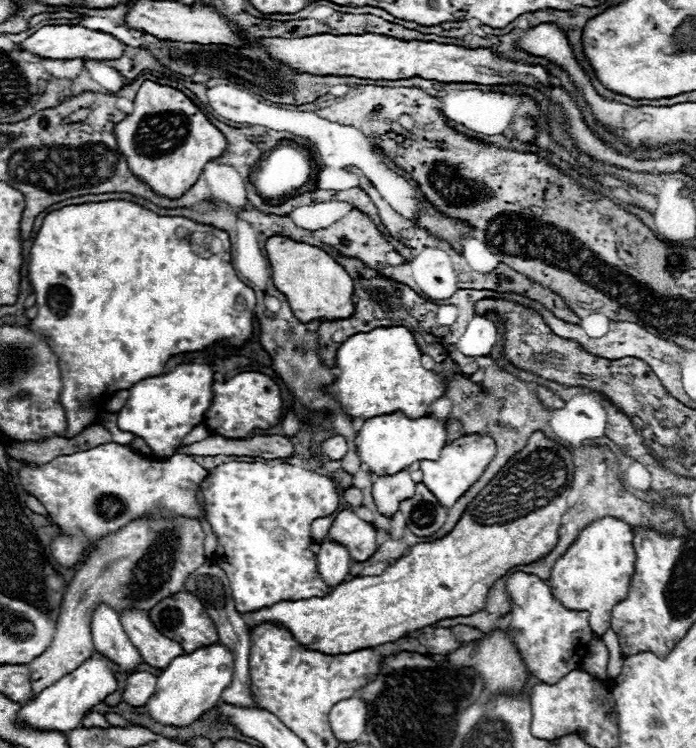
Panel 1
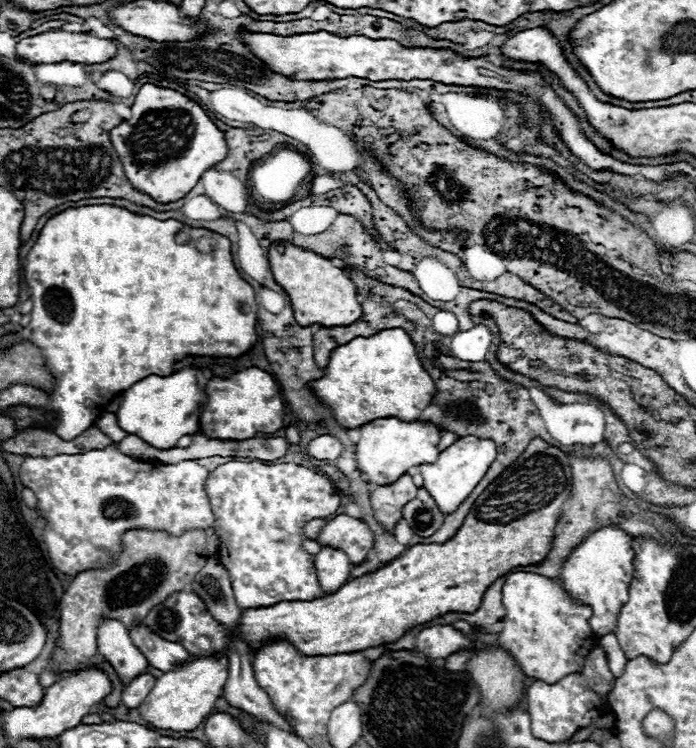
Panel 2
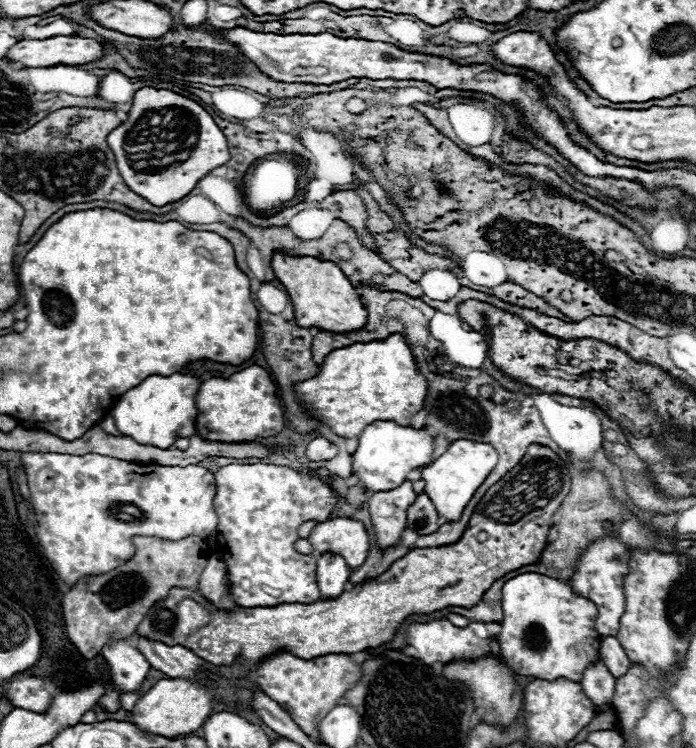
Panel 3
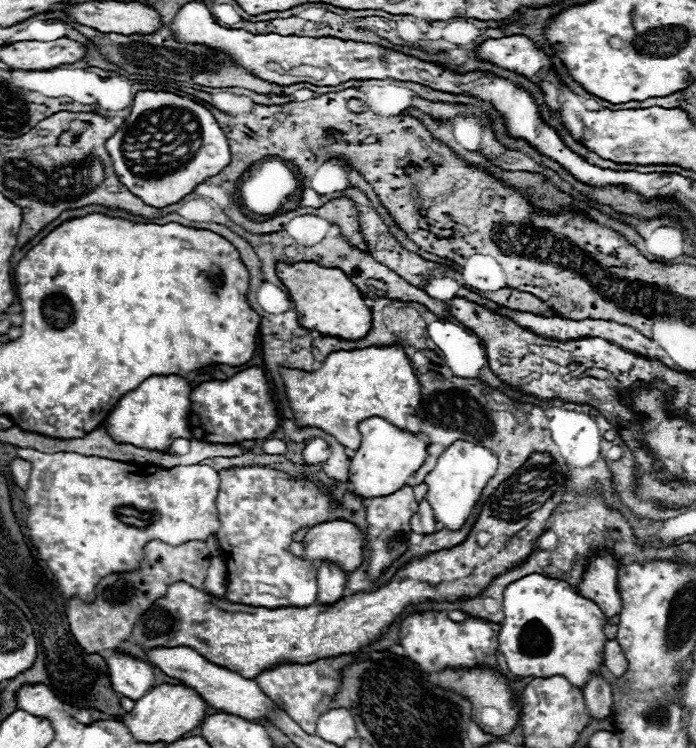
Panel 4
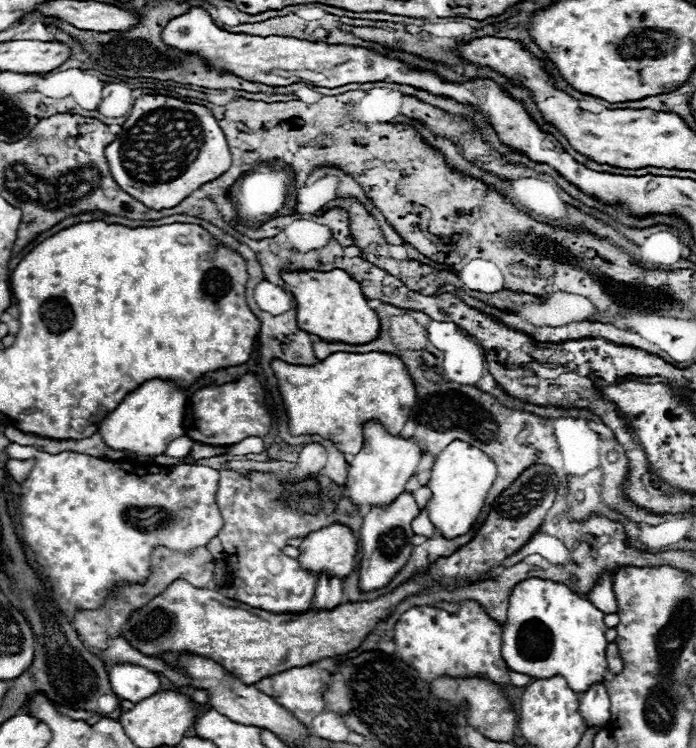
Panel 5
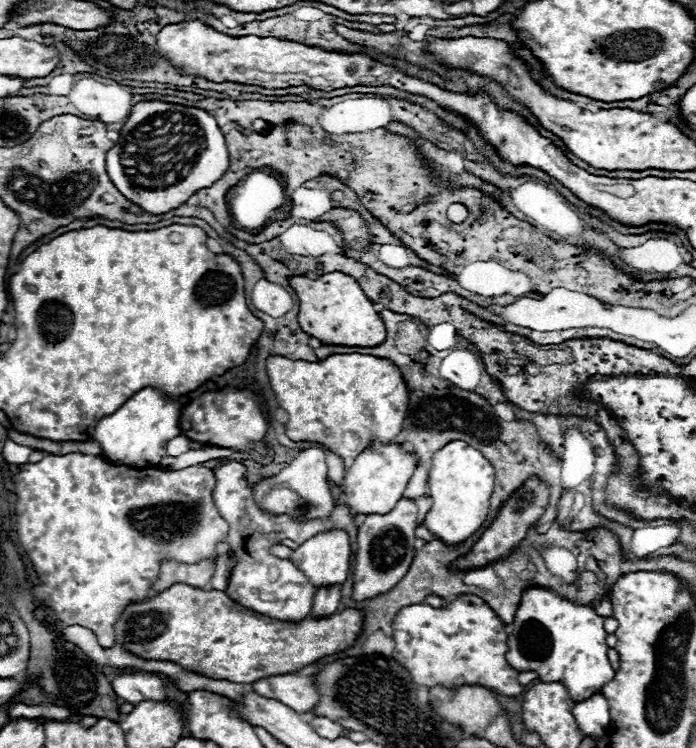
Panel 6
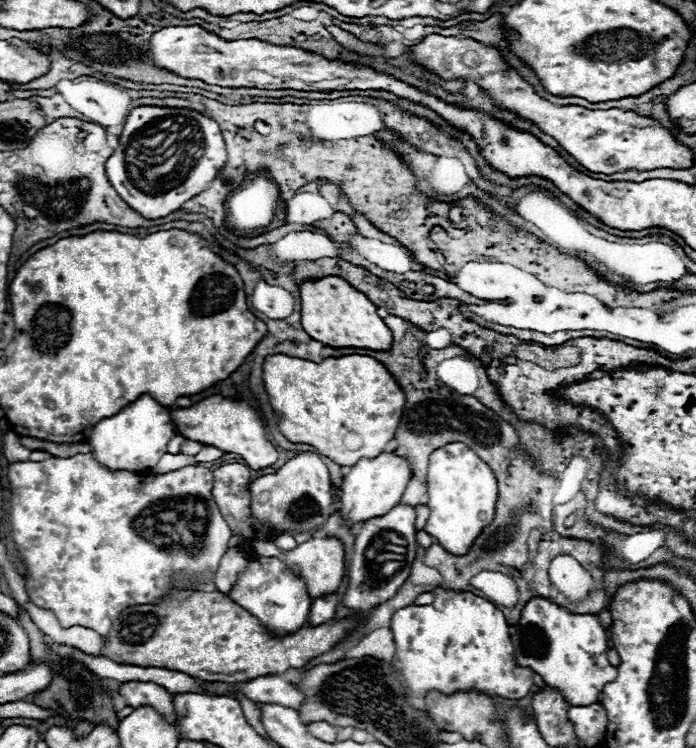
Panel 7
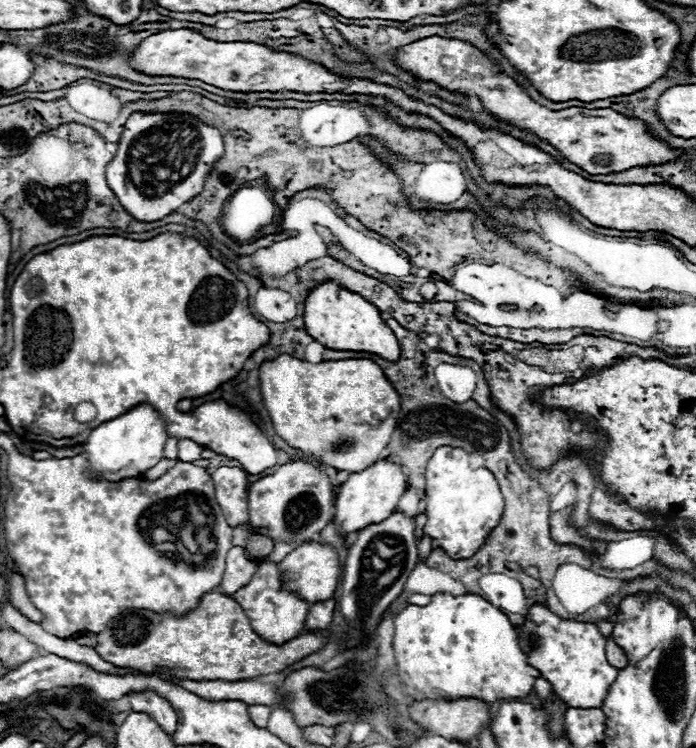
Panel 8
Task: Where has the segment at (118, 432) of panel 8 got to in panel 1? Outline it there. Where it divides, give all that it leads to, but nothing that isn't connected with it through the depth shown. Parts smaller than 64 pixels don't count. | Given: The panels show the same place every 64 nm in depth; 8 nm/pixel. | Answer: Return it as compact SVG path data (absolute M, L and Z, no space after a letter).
M182 364L168 374L144 378L130 388L126 404L116 414L116 424L120 430L144 438L144 442L156 450L156 456L172 456L174 450L182 446L182 438L202 424L204 410L212 404L212 382L214 372L204 364Z

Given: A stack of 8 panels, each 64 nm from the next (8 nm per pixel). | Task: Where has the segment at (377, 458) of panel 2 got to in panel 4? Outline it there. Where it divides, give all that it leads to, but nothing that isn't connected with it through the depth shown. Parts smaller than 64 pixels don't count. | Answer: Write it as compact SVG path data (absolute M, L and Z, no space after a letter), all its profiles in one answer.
M374 416L360 422L360 434L362 434L362 444L360 450L356 450L354 458L350 460L348 482L352 484L352 492L364 500L394 494L424 464L420 436L396 430L382 418Z

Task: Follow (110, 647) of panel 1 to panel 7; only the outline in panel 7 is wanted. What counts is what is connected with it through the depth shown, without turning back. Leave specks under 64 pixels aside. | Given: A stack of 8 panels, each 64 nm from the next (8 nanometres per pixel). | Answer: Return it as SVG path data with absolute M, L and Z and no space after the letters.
M126 682L120 686L120 694L128 700L132 708L140 706L152 706L156 708L170 724L176 722L176 712L172 708L172 698L166 692L166 688L154 684L154 682Z

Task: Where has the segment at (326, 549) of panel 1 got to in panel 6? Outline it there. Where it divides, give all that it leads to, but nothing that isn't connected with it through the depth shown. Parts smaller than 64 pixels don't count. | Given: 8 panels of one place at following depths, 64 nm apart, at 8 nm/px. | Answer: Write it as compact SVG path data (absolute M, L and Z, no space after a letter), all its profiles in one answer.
M330 586L330 588L320 588L314 596L314 604L310 610L312 618L324 618L332 616L338 610L340 604L340 586Z

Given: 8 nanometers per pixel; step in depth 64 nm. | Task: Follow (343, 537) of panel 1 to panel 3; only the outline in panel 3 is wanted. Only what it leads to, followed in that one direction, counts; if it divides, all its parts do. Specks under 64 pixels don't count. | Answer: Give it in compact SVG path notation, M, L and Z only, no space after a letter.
M332 518L314 526L308 536L314 552L340 554L348 568L356 568L366 560L370 540L362 522L350 518Z

